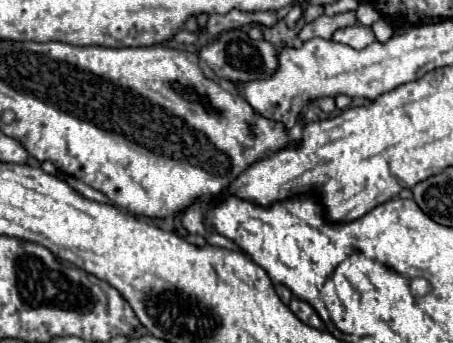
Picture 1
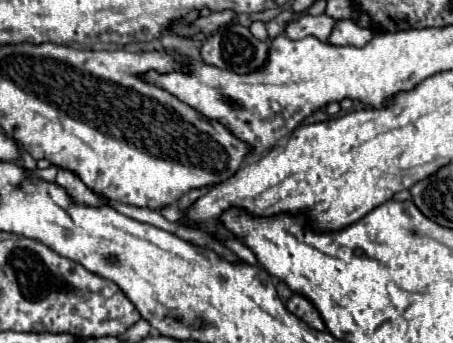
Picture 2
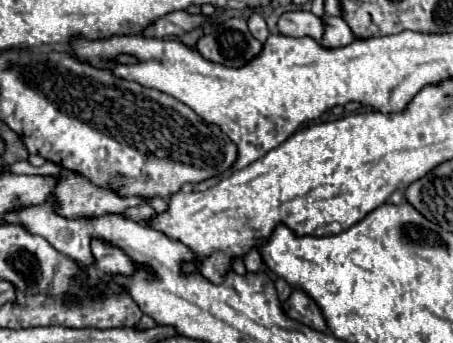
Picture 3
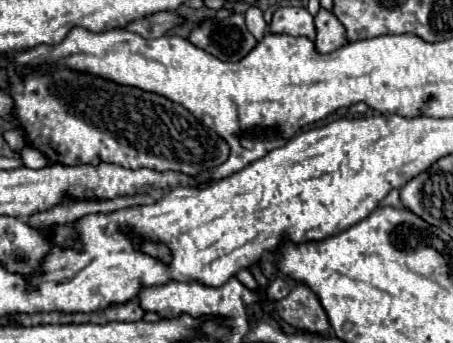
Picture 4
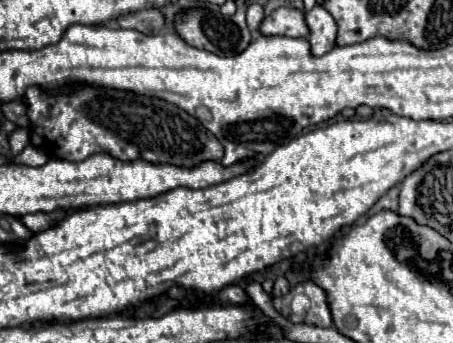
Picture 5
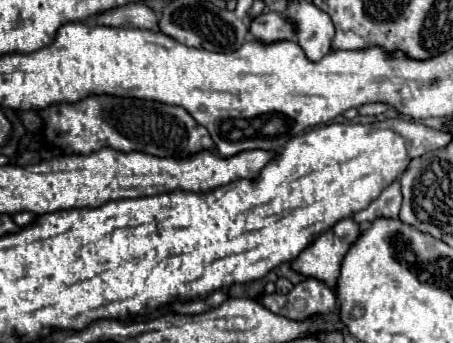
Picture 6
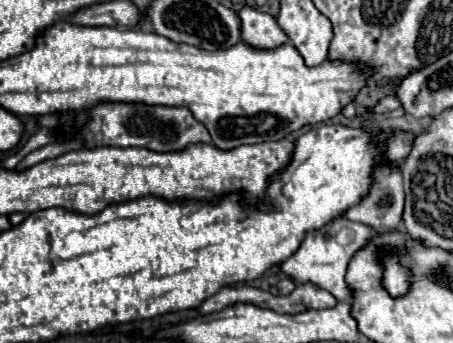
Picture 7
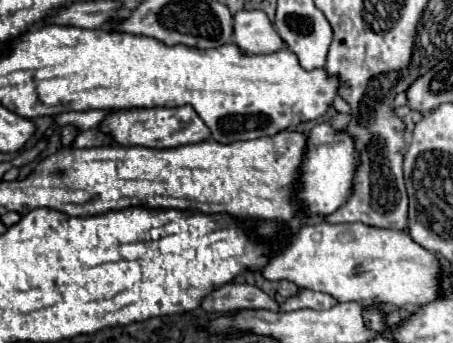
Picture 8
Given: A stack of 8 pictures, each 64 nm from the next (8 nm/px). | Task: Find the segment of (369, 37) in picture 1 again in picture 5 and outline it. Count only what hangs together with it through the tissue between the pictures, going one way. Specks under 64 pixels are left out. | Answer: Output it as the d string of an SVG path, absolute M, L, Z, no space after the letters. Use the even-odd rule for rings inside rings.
M314 6L314 10L306 12L306 22L310 28L308 42L312 46L314 56L322 56L336 46L336 20L324 6Z

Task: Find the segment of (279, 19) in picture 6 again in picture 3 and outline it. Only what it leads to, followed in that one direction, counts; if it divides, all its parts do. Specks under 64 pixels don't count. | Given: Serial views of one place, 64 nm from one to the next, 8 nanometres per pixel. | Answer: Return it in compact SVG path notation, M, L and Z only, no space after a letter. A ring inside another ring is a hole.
M296 10L296 12L286 12L280 16L278 30L284 36L292 36L292 38L310 36L320 42L322 34L324 34L324 22L322 22L322 18L314 16L312 12Z

